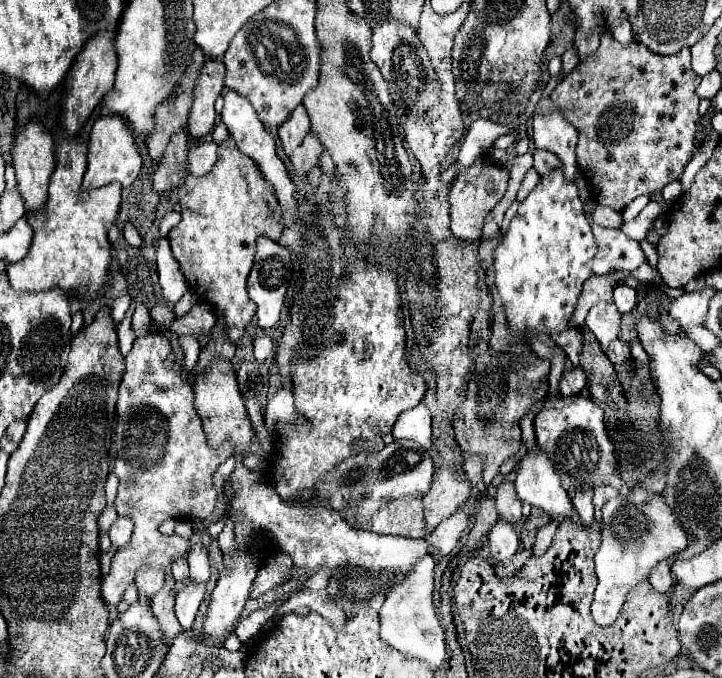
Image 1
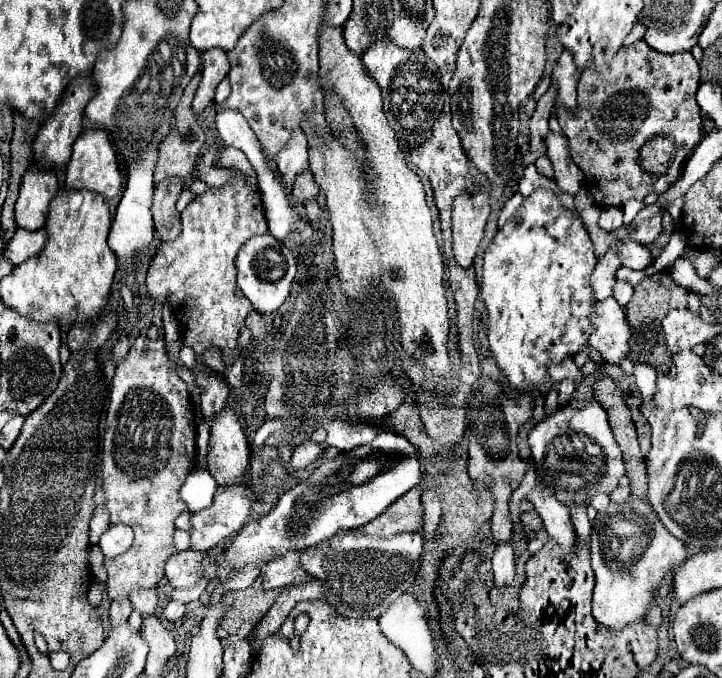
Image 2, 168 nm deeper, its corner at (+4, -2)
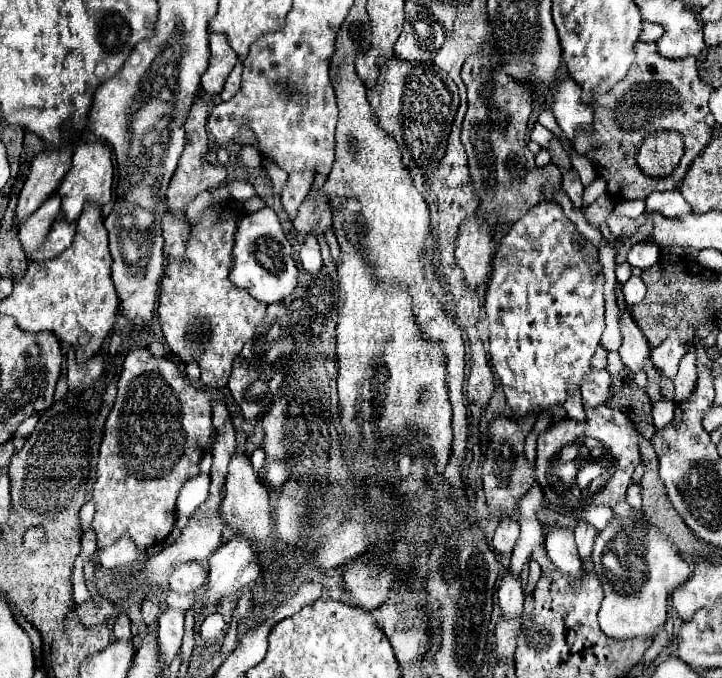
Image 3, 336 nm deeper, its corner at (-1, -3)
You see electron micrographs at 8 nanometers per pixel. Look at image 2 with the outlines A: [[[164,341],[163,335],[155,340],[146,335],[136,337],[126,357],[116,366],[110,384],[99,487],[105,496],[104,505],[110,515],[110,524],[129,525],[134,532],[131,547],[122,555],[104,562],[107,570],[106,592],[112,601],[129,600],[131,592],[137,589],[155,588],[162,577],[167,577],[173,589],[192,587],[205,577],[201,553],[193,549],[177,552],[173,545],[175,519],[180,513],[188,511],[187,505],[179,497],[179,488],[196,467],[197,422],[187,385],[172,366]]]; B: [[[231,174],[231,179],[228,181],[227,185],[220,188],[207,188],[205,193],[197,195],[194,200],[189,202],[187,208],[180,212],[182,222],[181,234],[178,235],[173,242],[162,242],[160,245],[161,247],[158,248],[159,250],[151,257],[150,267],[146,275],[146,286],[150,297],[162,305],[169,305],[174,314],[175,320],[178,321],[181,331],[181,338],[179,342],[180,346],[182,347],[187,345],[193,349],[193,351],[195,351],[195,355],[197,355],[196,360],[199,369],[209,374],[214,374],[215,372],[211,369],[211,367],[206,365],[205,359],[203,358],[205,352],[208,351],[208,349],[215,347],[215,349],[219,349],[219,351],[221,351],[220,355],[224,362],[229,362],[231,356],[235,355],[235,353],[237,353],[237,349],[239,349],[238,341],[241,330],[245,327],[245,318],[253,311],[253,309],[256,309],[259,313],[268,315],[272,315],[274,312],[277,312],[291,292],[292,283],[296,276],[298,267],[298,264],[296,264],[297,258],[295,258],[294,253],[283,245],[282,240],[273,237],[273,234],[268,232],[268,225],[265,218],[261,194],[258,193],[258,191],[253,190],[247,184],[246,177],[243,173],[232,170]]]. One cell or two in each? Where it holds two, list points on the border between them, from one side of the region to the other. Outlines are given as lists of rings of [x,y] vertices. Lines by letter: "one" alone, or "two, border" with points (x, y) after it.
A: two, border (177, 552), (174, 552), (164, 562), (164, 576)
B: two, border (267, 232), (251, 236), (234, 256), (236, 284), (254, 308)

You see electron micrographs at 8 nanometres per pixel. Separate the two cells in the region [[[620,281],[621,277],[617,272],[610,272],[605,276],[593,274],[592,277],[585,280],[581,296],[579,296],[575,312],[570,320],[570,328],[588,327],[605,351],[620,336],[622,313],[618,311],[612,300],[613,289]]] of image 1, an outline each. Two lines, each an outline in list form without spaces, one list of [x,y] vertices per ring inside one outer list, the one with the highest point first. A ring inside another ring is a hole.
[[[610,272],[607,275],[596,275],[585,280],[583,283],[581,296],[579,296],[575,312],[570,320],[570,328],[580,328],[584,326],[585,318],[591,308],[602,300],[612,300],[612,292],[621,277],[617,272]]]
[[[602,300],[590,309],[585,318],[584,326],[588,327],[601,348],[605,351],[608,346],[619,338],[622,313],[613,303],[613,300]]]

